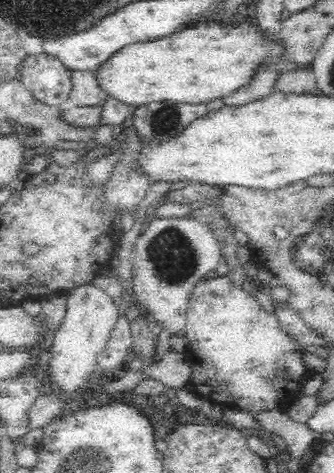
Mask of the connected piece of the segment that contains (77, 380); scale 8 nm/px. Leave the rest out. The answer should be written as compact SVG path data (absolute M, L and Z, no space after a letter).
M94 284L81 285L69 293L66 299L66 315L53 333L49 344L44 344L48 361L47 390L74 391L82 387L88 374L94 371L98 355L107 350L107 341L117 325L118 305Z

